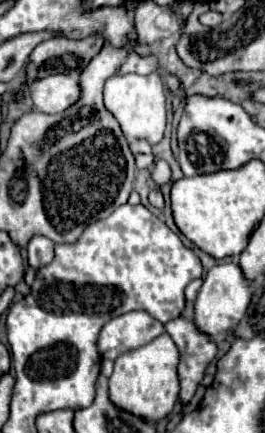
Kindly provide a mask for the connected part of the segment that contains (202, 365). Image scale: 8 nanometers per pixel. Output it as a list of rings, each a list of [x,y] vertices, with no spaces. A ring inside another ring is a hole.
[[[176,317],[166,323],[166,333],[174,339],[180,349],[178,377],[180,377],[180,401],[186,403],[192,399],[198,383],[206,375],[208,363],[216,357],[218,345],[210,335],[204,335],[192,319]]]

